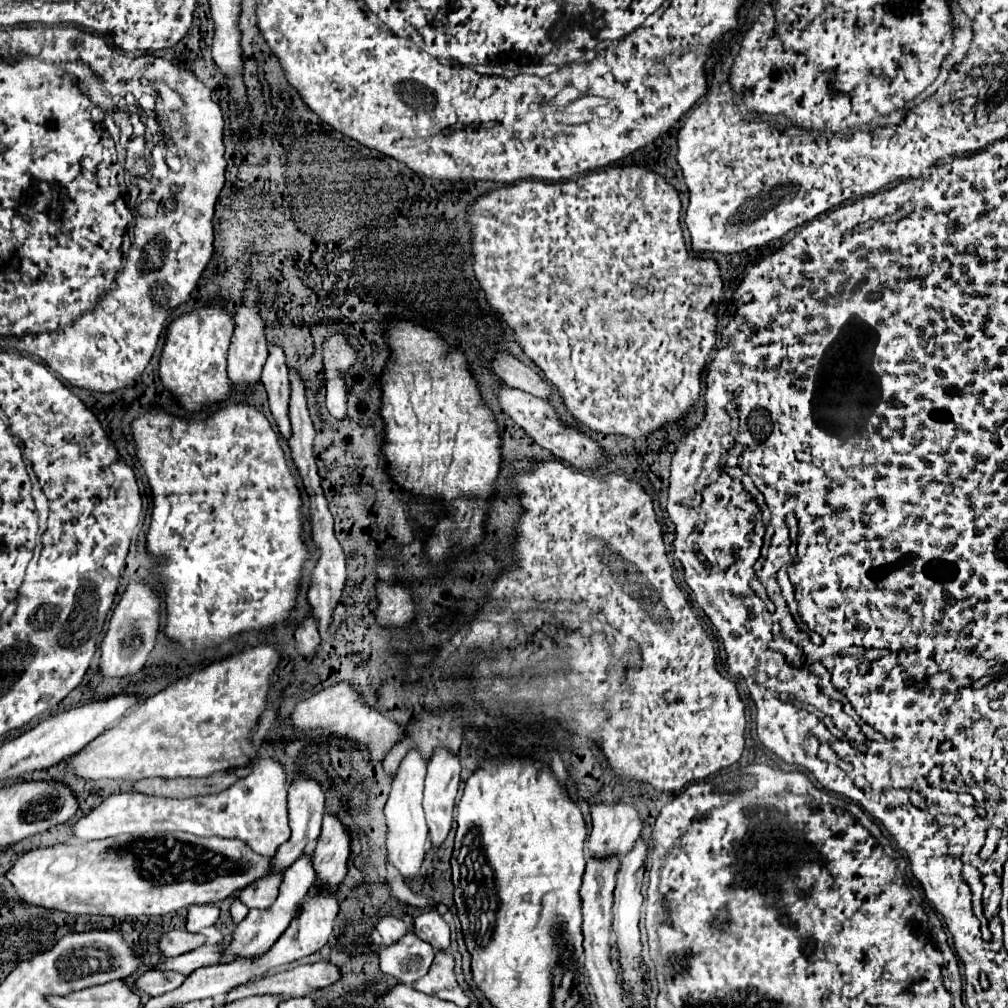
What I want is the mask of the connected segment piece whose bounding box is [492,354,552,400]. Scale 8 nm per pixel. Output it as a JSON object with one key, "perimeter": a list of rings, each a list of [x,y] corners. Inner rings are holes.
{"perimeter":[[[496,354],[492,360],[494,372],[512,388],[524,390],[526,394],[538,396],[542,400],[548,400],[552,396],[552,388],[528,366],[524,366],[520,360],[512,358],[510,354]]]}

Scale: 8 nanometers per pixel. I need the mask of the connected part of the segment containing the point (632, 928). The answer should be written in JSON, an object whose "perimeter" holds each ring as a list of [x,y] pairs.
{"perimeter":[[[644,838],[636,840],[636,846],[632,846],[632,850],[620,858],[620,870],[618,870],[618,882],[616,882],[616,890],[614,890],[614,906],[612,906],[612,914],[614,914],[614,934],[616,934],[616,944],[620,948],[620,962],[624,968],[624,980],[632,986],[632,994],[634,1000],[638,1004],[646,1004],[646,996],[644,996],[644,976],[642,976],[642,962],[640,962],[640,952],[642,952],[642,944],[640,944],[640,930],[638,930],[638,920],[640,920],[640,908],[642,908],[642,878],[646,872],[646,858],[648,858],[648,842]]]}

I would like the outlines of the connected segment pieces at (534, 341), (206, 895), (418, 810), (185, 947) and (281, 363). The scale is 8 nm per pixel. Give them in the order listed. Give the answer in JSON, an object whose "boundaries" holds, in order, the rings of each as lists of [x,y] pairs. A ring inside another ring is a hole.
{"boundaries":[[[[640,166],[588,172],[575,179],[558,183],[523,180],[492,190],[490,194],[478,198],[470,210],[468,220],[472,222],[472,236],[474,236],[474,272],[476,278],[480,280],[480,286],[486,292],[488,304],[500,310],[508,326],[516,332],[518,342],[524,348],[524,354],[532,358],[544,370],[552,386],[558,388],[574,420],[576,416],[588,420],[588,424],[580,424],[582,428],[594,430],[594,418],[596,418],[596,432],[604,432],[604,434],[616,432],[634,440],[644,438],[661,429],[668,422],[682,418],[700,398],[700,372],[704,370],[706,358],[716,342],[714,312],[722,292],[722,278],[718,264],[714,260],[690,258],[678,218],[680,218],[680,198],[676,190],[660,174],[648,172],[646,168]]],[[[166,832],[30,850],[16,860],[8,872],[8,880],[28,904],[68,914],[126,918],[144,914],[162,916],[192,904],[216,904],[272,872],[272,858],[256,854],[240,840]]],[[[418,748],[408,750],[404,760],[400,762],[398,774],[392,780],[390,798],[386,802],[386,822],[388,822],[388,838],[386,838],[386,850],[388,850],[388,862],[404,876],[416,876],[420,872],[426,848],[428,848],[428,828],[424,820],[422,810],[422,788],[424,788],[424,776],[426,776],[426,760],[422,758]]],[[[174,930],[174,932],[168,932],[162,936],[160,950],[166,958],[174,958],[174,956],[180,956],[180,954],[200,948],[204,942],[206,942],[206,936],[202,936],[202,934]]],[[[270,346],[268,360],[262,370],[262,384],[268,392],[268,402],[270,402],[270,412],[272,418],[284,436],[288,440],[292,436],[290,428],[290,418],[288,418],[288,402],[290,402],[290,378],[288,378],[288,368],[286,368],[286,358],[280,346]]]]}

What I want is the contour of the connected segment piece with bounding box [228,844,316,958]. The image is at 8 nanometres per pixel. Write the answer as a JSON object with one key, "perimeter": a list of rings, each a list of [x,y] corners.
{"perimeter":[[[310,844],[304,850],[304,854],[300,858],[296,858],[296,862],[292,862],[292,866],[288,866],[288,872],[284,872],[284,876],[282,876],[280,894],[278,894],[276,902],[268,910],[250,910],[250,914],[236,926],[236,930],[232,934],[232,946],[228,948],[230,954],[236,954],[238,958],[244,958],[244,956],[260,956],[260,954],[268,952],[268,948],[290,926],[292,918],[300,910],[302,902],[308,898],[310,888],[314,886],[316,872],[314,872],[314,866],[312,866],[312,854],[314,854],[314,844]]]}

